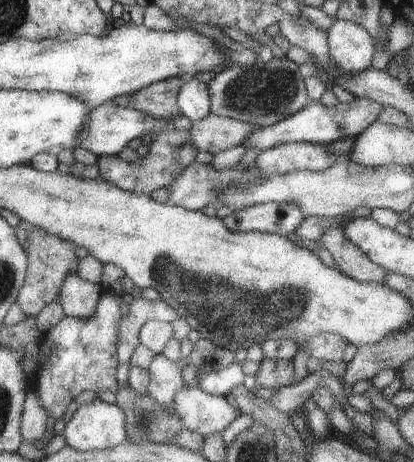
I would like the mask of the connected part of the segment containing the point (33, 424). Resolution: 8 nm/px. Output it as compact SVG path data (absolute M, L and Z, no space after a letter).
M32 389L27 392L26 405L23 407L22 433L23 440L34 443L48 435L48 413L40 405L38 390Z

